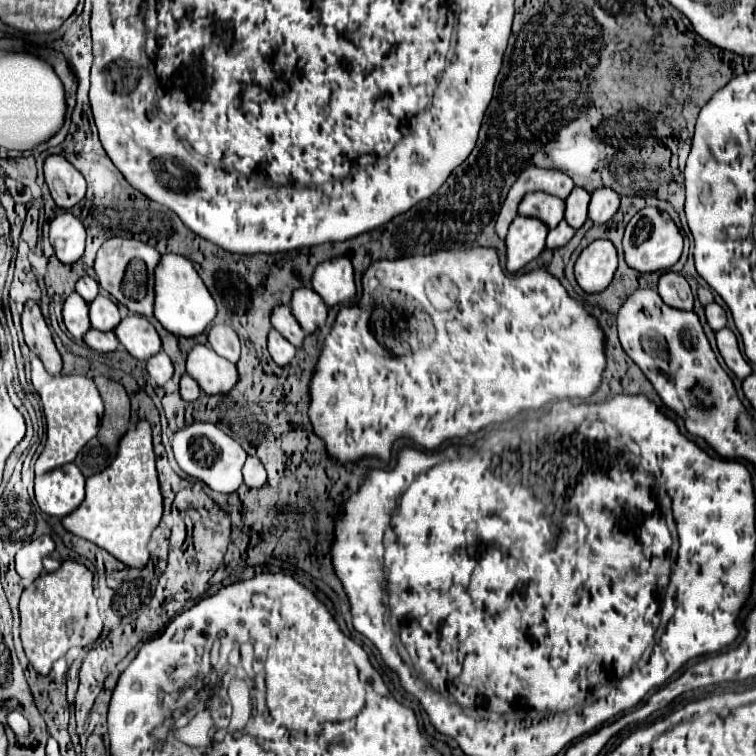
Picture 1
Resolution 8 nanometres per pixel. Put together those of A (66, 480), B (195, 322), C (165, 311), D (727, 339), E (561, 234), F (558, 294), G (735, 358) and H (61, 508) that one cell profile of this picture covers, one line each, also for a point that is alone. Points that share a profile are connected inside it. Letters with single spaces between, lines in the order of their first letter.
A H
B C
D G
E
F

